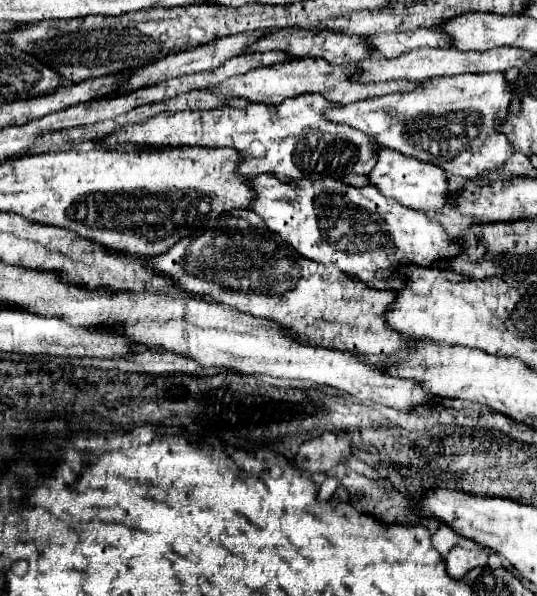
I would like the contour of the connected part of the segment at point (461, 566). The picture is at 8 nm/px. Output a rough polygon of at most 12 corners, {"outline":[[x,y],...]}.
{"outline":[[454,546],[446,556],[448,574],[462,578],[484,566],[484,548]]}

